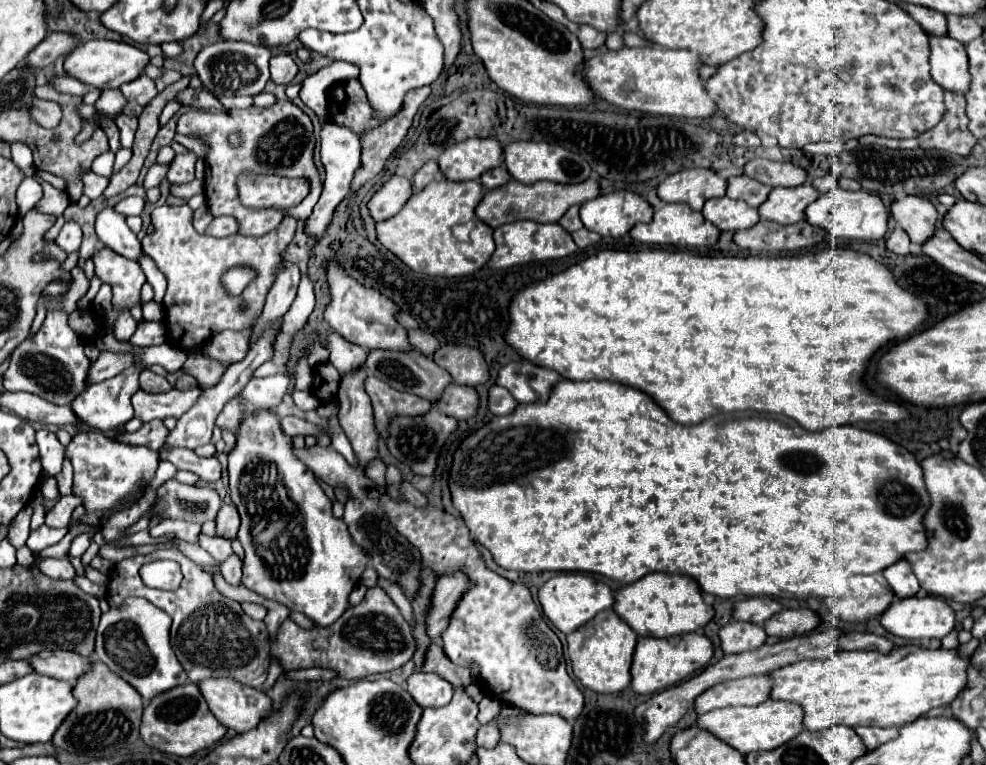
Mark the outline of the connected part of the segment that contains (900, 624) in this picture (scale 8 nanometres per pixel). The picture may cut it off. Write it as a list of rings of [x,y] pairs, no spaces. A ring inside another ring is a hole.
[[[928,595],[924,599],[896,599],[880,617],[880,623],[888,633],[904,639],[942,639],[954,629],[954,617],[944,599]]]

